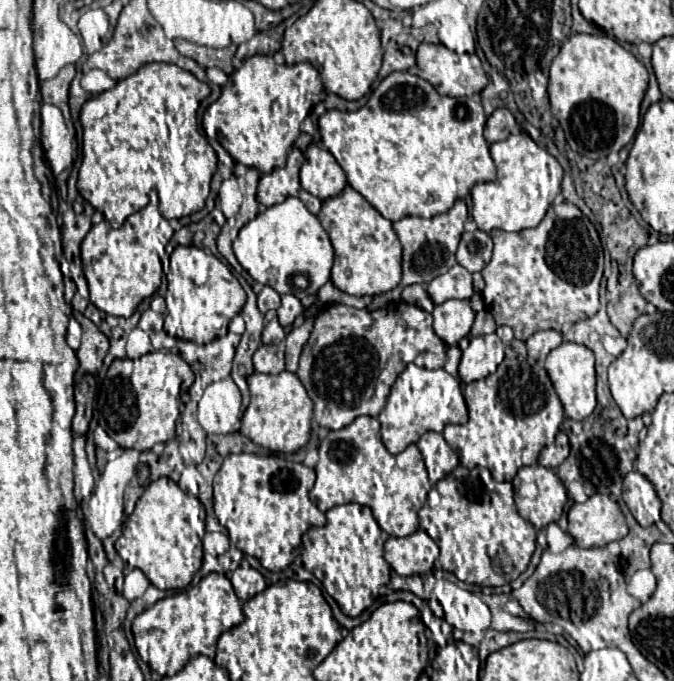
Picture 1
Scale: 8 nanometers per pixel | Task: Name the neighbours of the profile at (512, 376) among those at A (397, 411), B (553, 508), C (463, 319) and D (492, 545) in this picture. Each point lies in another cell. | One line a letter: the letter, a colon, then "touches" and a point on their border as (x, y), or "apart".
A: touches (467, 413)
B: touches (525, 466)
C: apart
D: touches (486, 469)

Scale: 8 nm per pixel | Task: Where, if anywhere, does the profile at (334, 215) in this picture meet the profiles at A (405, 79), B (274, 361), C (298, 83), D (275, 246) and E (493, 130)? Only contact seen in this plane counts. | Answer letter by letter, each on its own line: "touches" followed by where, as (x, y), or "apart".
A: touches (370, 203)
B: apart
C: apart
D: touches (330, 242)
E: apart

